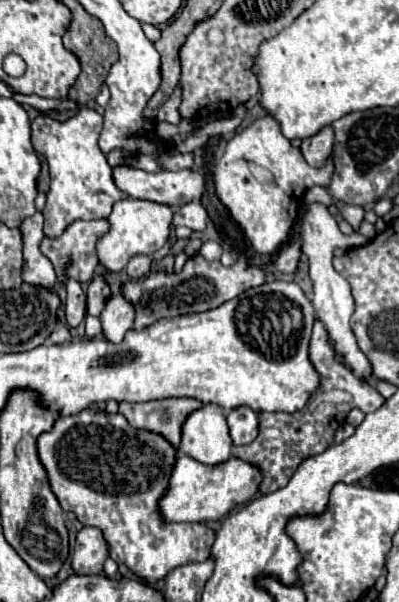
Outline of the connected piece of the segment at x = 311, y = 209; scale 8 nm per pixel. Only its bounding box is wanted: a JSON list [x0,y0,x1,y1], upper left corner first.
[301,204,373,382]

